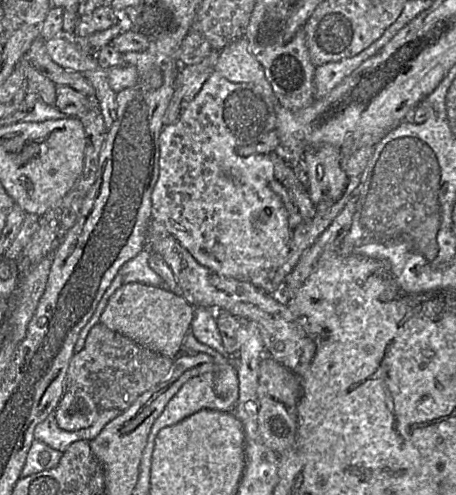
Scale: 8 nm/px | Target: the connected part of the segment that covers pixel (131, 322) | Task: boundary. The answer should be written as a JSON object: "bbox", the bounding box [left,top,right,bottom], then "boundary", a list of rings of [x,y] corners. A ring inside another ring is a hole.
{"bbox":[99,282,195,357],"boundary":[[[139,282],[124,284],[109,298],[99,323],[137,344],[166,357],[180,354],[185,336],[190,332],[195,307],[182,295],[164,286],[154,287]]]}

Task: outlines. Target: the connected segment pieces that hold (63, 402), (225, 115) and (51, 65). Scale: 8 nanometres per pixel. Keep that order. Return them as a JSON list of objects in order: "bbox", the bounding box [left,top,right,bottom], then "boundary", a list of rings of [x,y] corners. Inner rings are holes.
[{"bbox":[54,388,100,431],"boundary":[[[66,388],[54,411],[54,417],[61,429],[74,431],[91,426],[100,410],[87,391]]]},{"bbox":[151,72,298,294],"boundary":[[[213,72],[196,97],[183,109],[179,119],[173,124],[165,125],[161,131],[159,177],[151,196],[152,219],[160,222],[201,265],[217,274],[249,282],[268,294],[274,294],[272,281],[278,269],[286,261],[294,231],[298,228],[298,226],[294,229],[290,227],[288,209],[271,187],[274,170],[270,153],[276,150],[276,147],[269,147],[263,143],[255,144],[261,136],[276,130],[276,123],[277,113],[274,102],[259,85],[252,82],[232,82],[218,72]]]},{"bbox":[19,40,94,105],"boundary":[[[44,40],[33,41],[25,53],[19,67],[26,77],[26,88],[38,94],[38,100],[53,105],[57,87],[65,86],[77,90],[89,97],[94,96],[94,88],[82,72],[63,68],[52,60]]]}]

